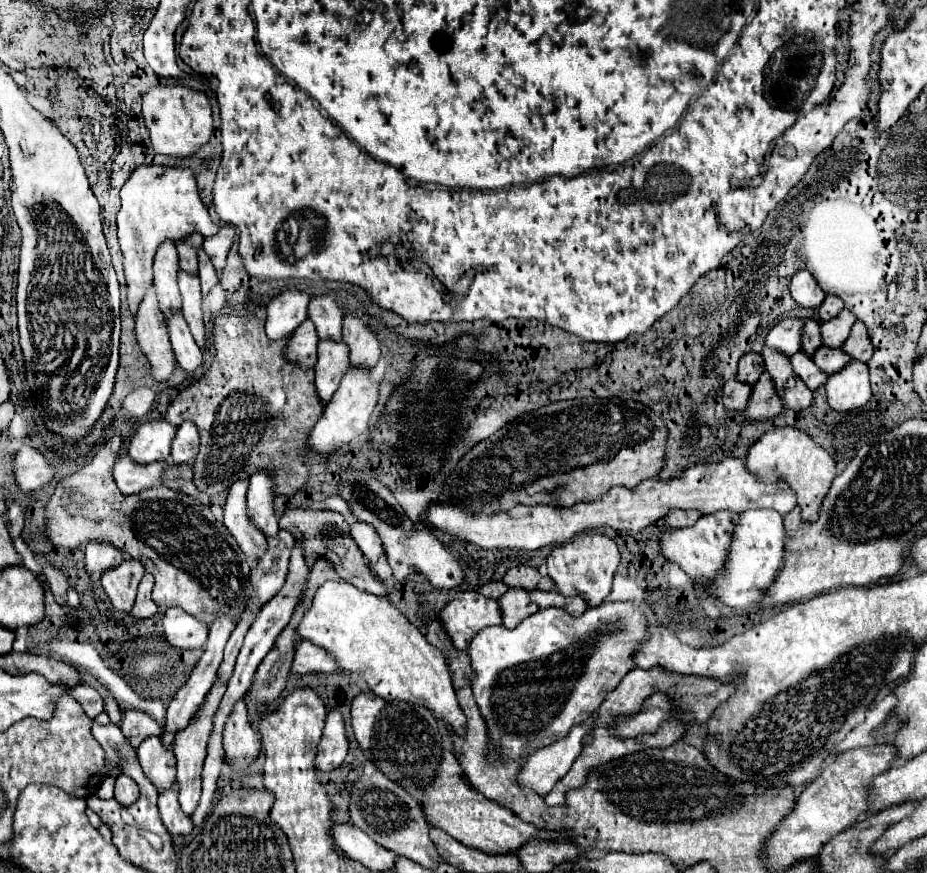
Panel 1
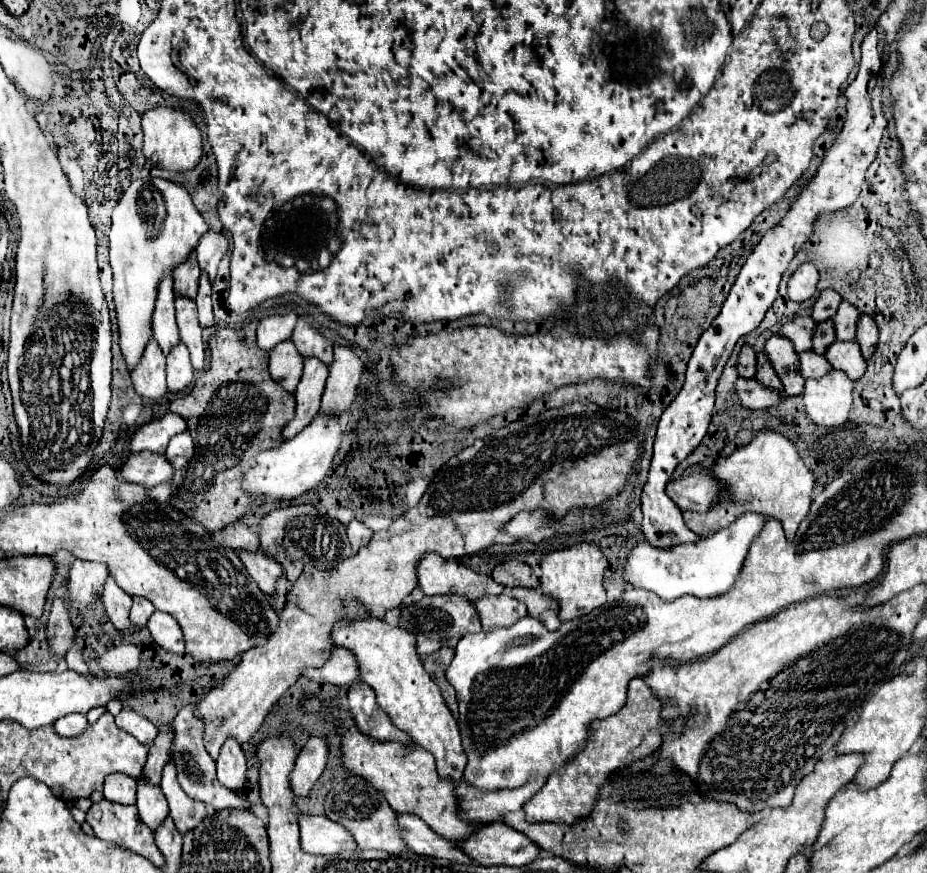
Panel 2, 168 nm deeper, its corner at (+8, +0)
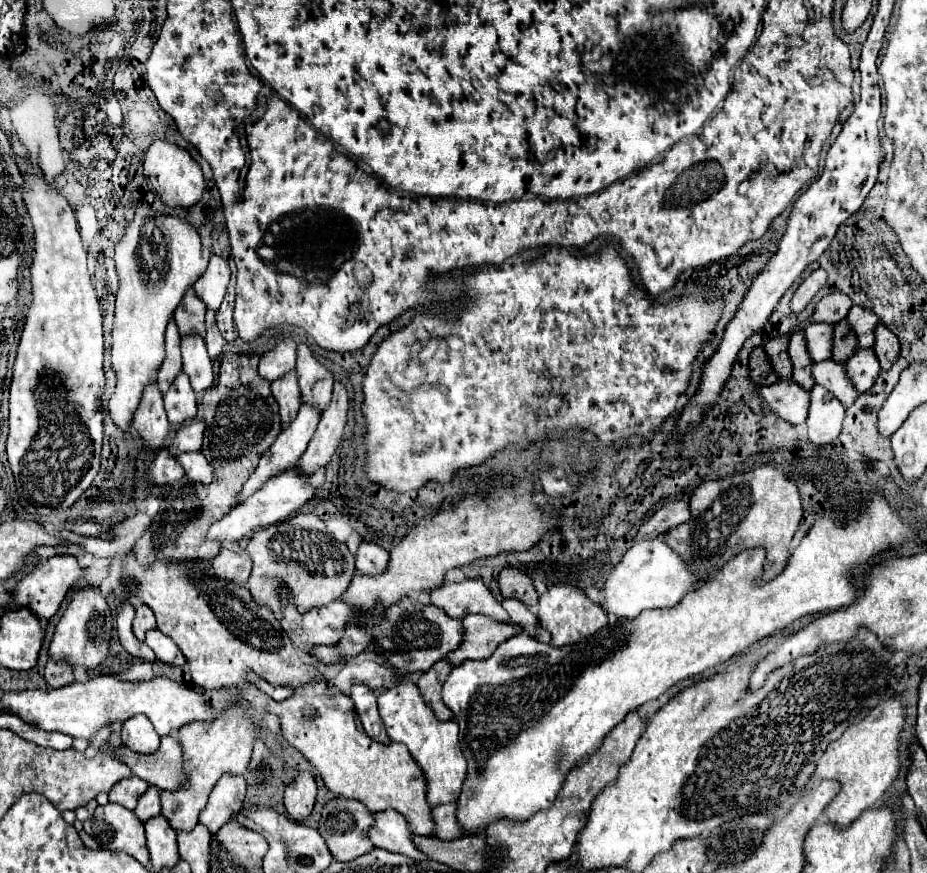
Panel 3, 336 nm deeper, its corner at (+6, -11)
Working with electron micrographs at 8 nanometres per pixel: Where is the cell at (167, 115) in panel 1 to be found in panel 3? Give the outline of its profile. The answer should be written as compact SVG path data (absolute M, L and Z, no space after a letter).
M155 140L145 152L143 168L145 168L145 176L149 180L149 186L153 188L155 194L161 196L161 200L169 208L177 208L177 206L189 208L201 200L201 194L205 188L203 172L201 172L201 166L193 160L193 156L185 148L179 148L177 144L169 144L163 140Z

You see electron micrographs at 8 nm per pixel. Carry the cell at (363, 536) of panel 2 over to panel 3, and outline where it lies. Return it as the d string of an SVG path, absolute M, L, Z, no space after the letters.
M363 540L355 556L355 566L363 574L379 574L387 566L387 550L375 542Z

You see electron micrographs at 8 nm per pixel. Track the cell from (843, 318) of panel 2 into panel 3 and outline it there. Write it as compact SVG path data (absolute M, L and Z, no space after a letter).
M853 306L847 314L847 322L857 336L859 348L871 348L873 342L875 342L873 340L873 330L879 324L879 318L871 310L865 310L861 306Z

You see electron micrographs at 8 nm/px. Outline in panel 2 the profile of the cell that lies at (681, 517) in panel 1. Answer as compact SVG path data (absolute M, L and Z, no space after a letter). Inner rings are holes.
M759 431L749 445L733 451L729 457L719 459L711 469L711 475L717 481L721 481L725 489L725 493L717 497L717 505L713 505L713 509L701 515L687 513L687 511L683 513L685 525L693 533L701 533L701 539L717 533L717 529L725 529L725 525L731 525L743 513L753 511L769 519L773 517L779 519L787 541L791 541L797 533L799 523L809 513L815 477L801 461L795 445L787 437L775 431ZM727 487L729 487L729 493L727 493Z

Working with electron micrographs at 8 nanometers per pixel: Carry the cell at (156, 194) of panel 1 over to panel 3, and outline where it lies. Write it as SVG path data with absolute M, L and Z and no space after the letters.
M135 212L123 238L115 246L119 288L115 300L111 364L117 374L117 388L109 400L109 414L123 430L129 428L143 388L149 380L157 380L157 370L165 356L163 334L167 320L185 290L205 272L209 256L211 252L201 244L197 230L185 218L173 214L141 216Z

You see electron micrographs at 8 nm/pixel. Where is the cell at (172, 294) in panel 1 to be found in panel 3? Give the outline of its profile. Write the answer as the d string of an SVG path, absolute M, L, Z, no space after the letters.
M171 318L165 330L165 360L159 368L157 374L157 382L161 392L167 392L167 388L171 386L171 382L175 380L175 376L181 372L181 350L179 350L179 330L175 320Z

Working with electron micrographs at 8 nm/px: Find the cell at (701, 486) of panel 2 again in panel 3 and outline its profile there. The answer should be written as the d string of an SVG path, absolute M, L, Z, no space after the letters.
M681 498L681 500L669 500L667 504L663 504L637 532L635 540L641 538L655 538L683 522L691 520L691 510L689 510L689 500Z

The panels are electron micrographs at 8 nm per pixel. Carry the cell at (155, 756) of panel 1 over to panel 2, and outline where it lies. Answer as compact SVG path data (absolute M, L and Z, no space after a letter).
M139 777L139 787L137 787L137 809L139 809L141 821L145 821L145 825L153 829L153 833L169 813L165 795L161 793L161 789L155 785L149 785L143 777Z

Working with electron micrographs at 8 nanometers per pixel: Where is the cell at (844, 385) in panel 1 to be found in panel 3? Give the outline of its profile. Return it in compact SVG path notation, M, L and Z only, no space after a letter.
M815 384L811 390L811 408L807 416L807 436L813 444L825 446L841 434L845 420L843 404L831 396L823 386Z

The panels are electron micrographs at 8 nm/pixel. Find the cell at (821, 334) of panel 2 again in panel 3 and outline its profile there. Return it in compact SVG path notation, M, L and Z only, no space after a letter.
M847 320L835 324L833 326L833 356L831 356L831 360L843 364L855 350L857 350L857 340L855 340L855 334L851 332Z

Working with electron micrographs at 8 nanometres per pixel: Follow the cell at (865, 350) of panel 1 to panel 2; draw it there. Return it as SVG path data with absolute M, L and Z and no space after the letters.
M861 315L859 325L857 325L857 337L855 337L861 345L861 353L865 359L869 359L875 353L877 341L879 341L879 329L877 323L869 317L869 315Z

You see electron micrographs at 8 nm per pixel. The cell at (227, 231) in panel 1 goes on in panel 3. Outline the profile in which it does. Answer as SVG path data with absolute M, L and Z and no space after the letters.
M213 254L211 260L209 260L207 270L193 284L193 290L205 302L207 308L217 310L221 306L221 300L223 300L227 284L229 284L229 276L231 276L231 272L229 272L227 260L217 256L217 254Z

